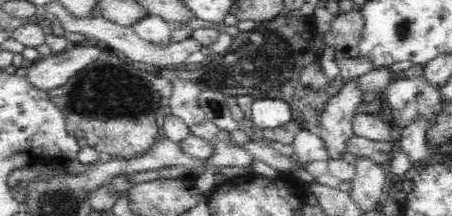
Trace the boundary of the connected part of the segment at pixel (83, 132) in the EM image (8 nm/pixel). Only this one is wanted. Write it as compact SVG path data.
M109 49L100 59L78 71L65 85L48 92L52 102L63 112L68 134L83 147L91 147L102 156L130 159L147 153L156 143L158 125L156 112L164 103L159 89L140 66L118 59Z

